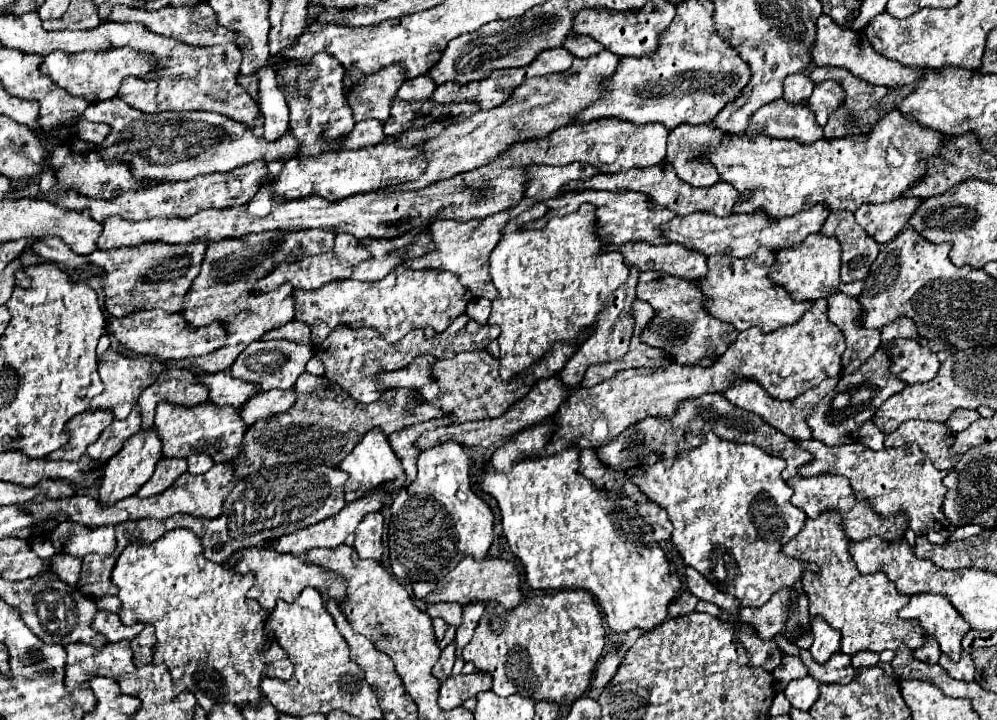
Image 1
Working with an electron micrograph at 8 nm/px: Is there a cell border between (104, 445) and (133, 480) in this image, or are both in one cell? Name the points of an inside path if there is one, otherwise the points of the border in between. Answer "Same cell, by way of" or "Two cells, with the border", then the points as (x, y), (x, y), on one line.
Two cells, with the border (105, 463), (107, 463), (109, 458), (116, 456), (117, 452), (121, 451), (123, 444), (134, 433), (142, 429)

